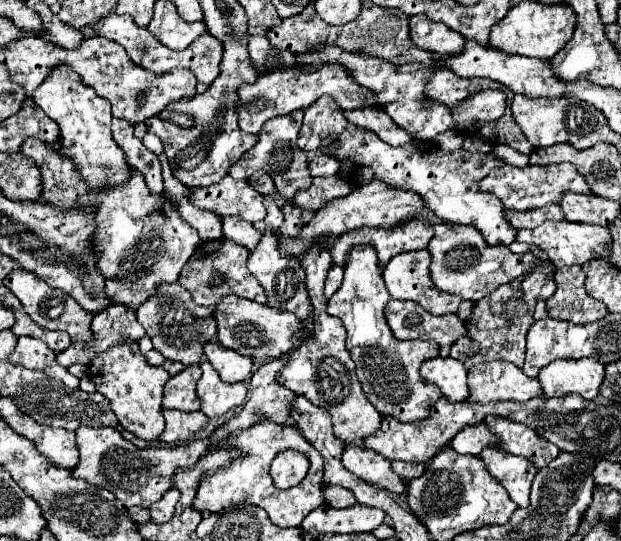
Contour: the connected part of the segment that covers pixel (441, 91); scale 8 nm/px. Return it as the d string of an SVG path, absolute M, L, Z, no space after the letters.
M439 68L435 70L433 78L427 82L427 94L439 102L443 102L449 108L459 106L459 102L465 102L467 96L477 94L485 88L497 88L501 92L507 94L507 106L513 100L513 92L507 90L507 86L499 86L499 82L491 82L491 80L483 80L483 78L473 78L473 80L465 80L455 76L451 70L447 68Z

